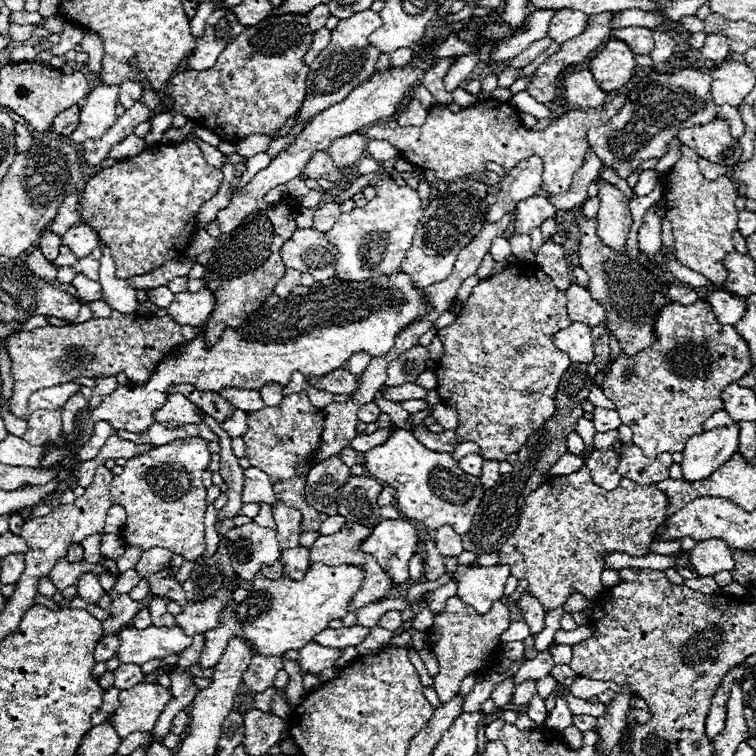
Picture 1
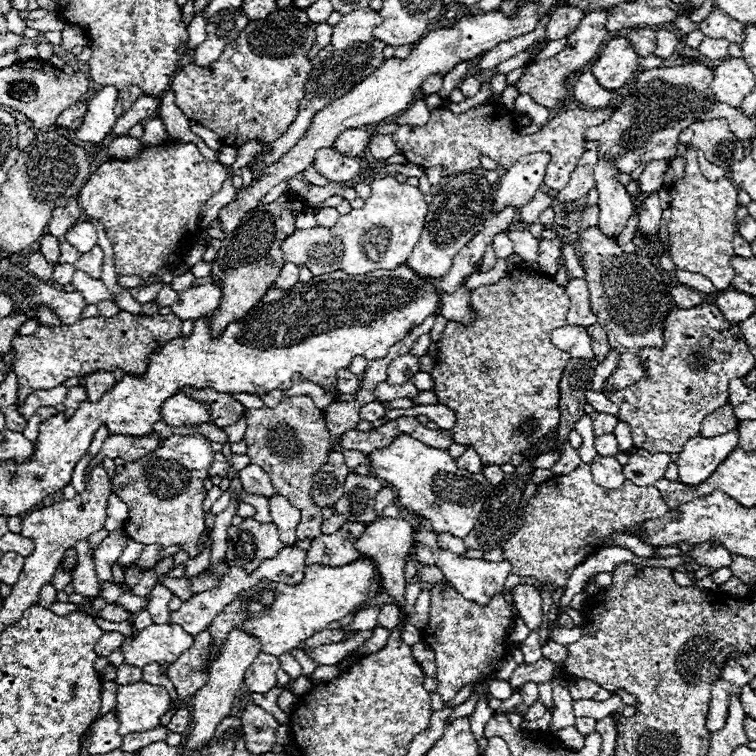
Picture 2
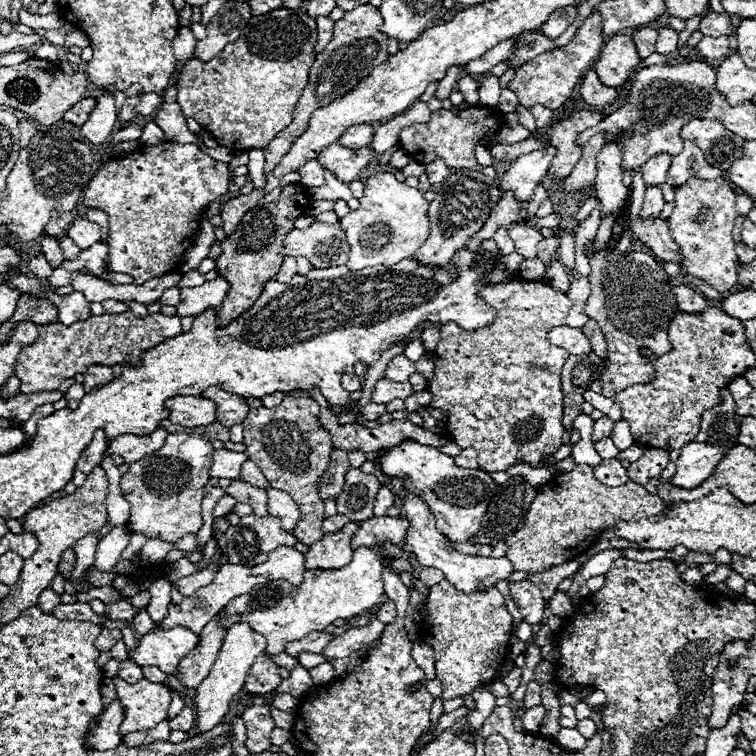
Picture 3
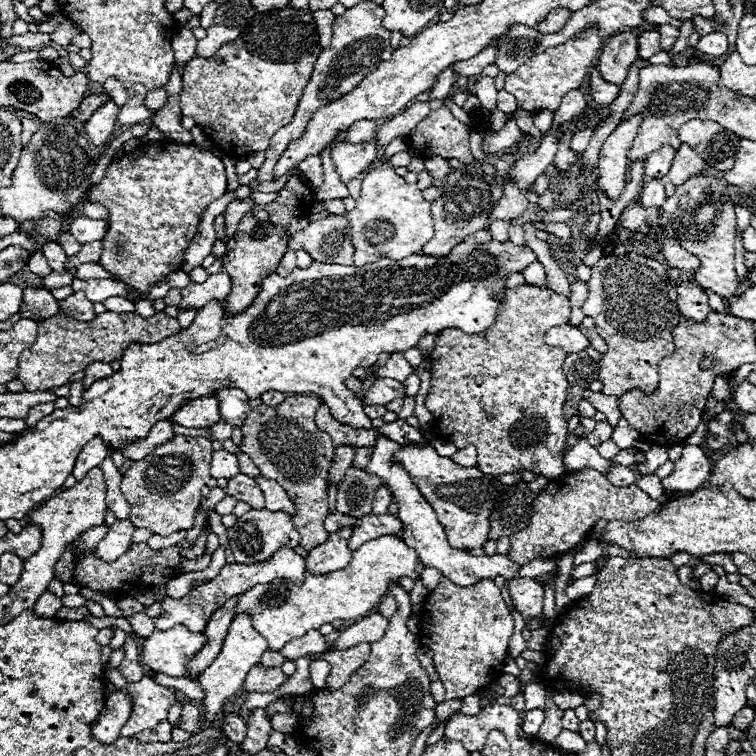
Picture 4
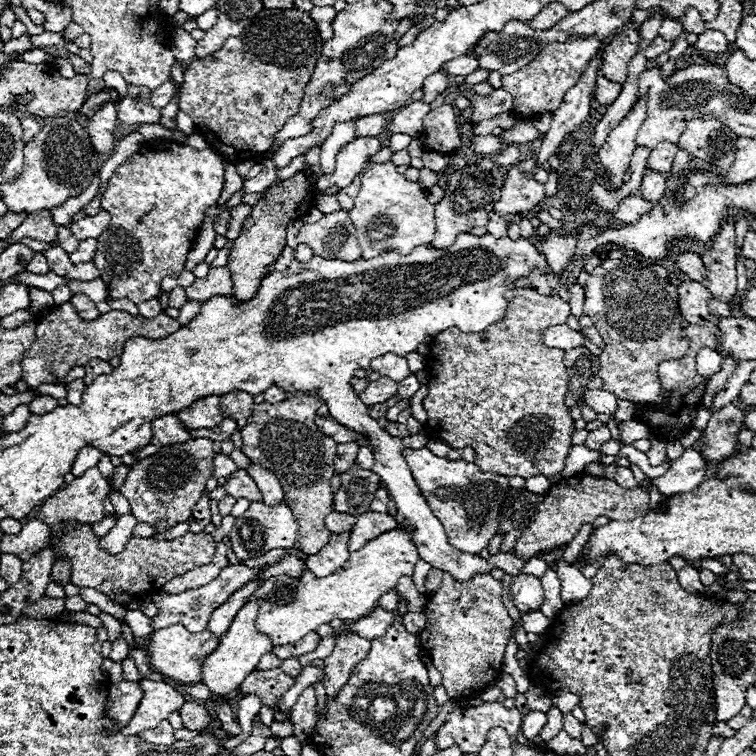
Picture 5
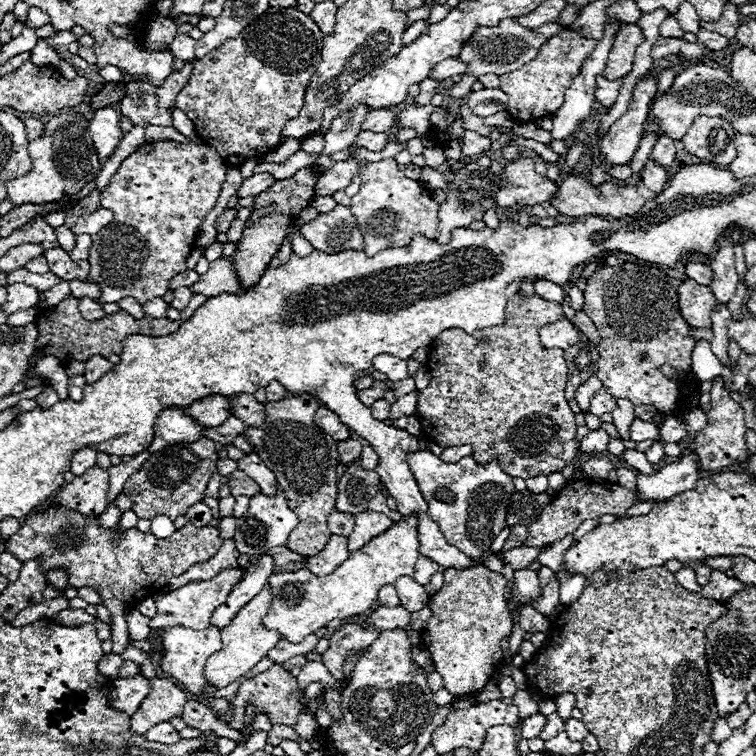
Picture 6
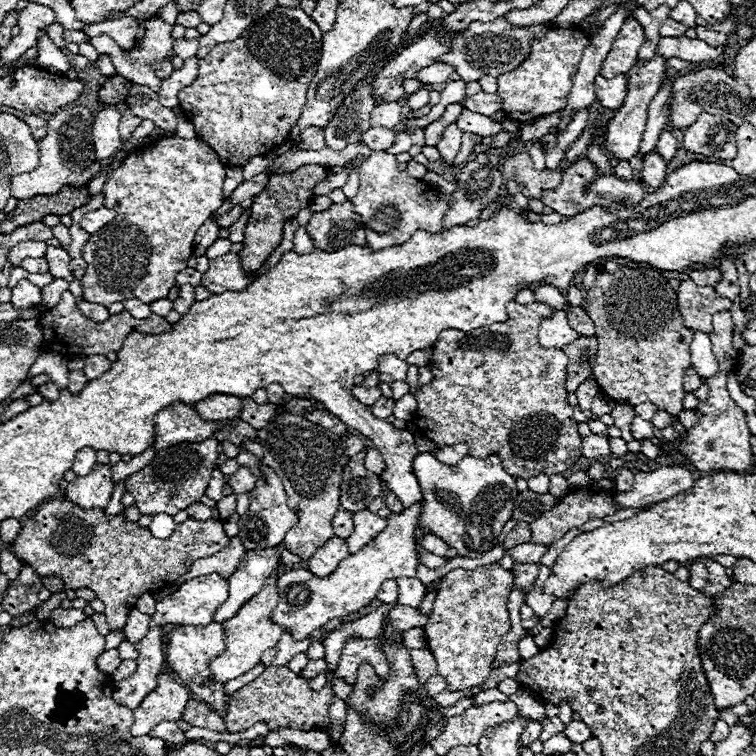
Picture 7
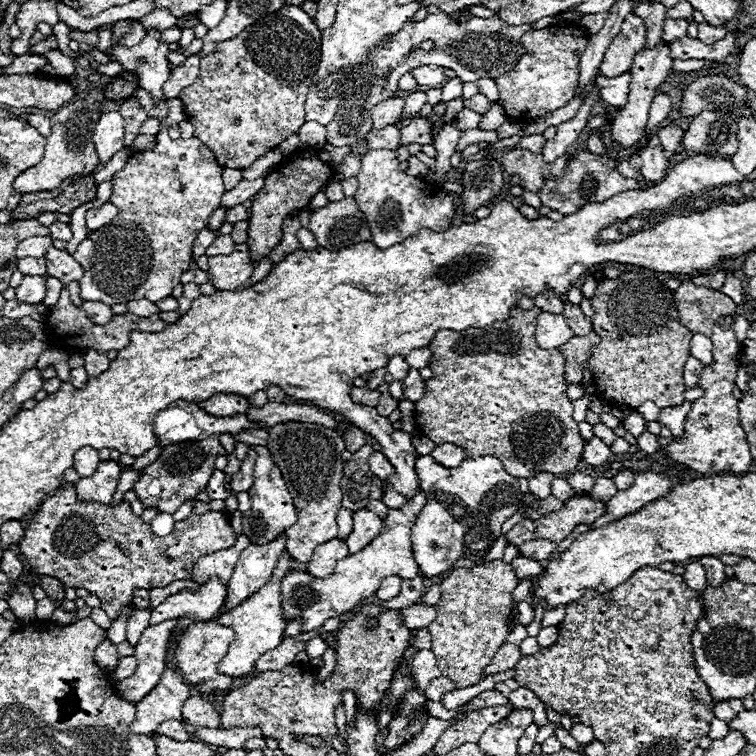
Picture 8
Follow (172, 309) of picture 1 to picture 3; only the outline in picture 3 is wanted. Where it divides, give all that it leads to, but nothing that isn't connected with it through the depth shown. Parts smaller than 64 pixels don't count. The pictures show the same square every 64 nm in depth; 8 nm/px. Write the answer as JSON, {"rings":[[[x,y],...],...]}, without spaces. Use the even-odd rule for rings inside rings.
{"rings":[[[224,278],[208,280],[202,286],[182,288],[180,302],[176,304],[176,314],[182,316],[198,316],[206,308],[218,308],[228,292],[228,282]]]}

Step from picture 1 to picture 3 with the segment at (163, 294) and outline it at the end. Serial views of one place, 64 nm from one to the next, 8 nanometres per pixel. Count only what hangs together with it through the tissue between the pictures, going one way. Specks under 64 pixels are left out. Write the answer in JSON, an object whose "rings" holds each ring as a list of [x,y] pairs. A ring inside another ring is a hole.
{"rings":[[[168,288],[168,290],[164,290],[164,296],[160,296],[158,302],[160,302],[162,306],[176,306],[176,302],[180,302],[180,290],[178,290],[178,288]]]}

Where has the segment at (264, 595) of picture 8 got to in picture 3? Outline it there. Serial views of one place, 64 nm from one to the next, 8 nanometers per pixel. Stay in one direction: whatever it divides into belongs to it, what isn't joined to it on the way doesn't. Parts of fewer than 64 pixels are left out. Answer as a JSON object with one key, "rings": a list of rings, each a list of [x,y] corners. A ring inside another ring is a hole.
{"rings":[[[236,622],[228,628],[218,658],[210,668],[208,678],[200,684],[200,688],[196,688],[196,696],[194,696],[194,710],[196,710],[196,726],[194,726],[194,734],[202,734],[212,730],[214,726],[218,726],[222,722],[222,718],[228,714],[228,706],[234,694],[240,692],[240,688],[244,686],[248,668],[254,664],[256,656],[264,654],[266,650],[266,640],[264,636],[256,634],[248,624],[244,622]]]}

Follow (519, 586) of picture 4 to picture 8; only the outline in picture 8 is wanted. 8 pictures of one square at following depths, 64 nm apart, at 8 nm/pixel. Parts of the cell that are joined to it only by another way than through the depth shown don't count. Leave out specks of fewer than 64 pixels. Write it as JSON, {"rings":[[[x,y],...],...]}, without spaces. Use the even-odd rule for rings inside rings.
{"rings":[[[514,558],[512,560],[512,568],[516,570],[516,576],[518,580],[524,580],[524,578],[536,578],[540,574],[540,562],[536,560],[530,560],[530,558]]]}

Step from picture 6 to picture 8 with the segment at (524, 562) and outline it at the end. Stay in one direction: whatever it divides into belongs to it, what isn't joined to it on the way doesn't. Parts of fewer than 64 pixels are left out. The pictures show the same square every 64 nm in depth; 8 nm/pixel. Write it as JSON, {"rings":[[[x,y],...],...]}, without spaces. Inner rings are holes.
{"rings":[[[530,540],[530,542],[524,542],[524,544],[518,546],[518,556],[526,556],[526,558],[532,558],[536,562],[542,562],[554,552],[554,548],[556,548],[554,542]]]}

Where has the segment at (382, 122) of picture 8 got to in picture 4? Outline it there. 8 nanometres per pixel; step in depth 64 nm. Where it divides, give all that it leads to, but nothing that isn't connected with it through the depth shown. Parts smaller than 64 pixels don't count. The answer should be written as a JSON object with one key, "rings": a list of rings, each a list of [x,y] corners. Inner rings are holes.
{"rings":[[[376,120],[354,122],[352,128],[348,128],[348,132],[346,132],[346,140],[344,140],[344,142],[374,142],[374,138],[376,138],[376,130],[378,130]]]}

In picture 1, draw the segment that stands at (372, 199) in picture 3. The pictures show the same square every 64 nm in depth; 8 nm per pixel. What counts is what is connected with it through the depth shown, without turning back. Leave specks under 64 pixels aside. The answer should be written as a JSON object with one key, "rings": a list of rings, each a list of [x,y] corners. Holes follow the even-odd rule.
{"rings":[[[384,178],[376,182],[376,198],[370,200],[364,208],[354,208],[348,214],[342,214],[332,230],[326,232],[328,242],[338,248],[338,264],[336,278],[364,280],[376,276],[388,276],[398,272],[406,252],[412,246],[412,238],[416,234],[416,222],[422,216],[418,190],[410,186],[398,186],[394,180]]]}

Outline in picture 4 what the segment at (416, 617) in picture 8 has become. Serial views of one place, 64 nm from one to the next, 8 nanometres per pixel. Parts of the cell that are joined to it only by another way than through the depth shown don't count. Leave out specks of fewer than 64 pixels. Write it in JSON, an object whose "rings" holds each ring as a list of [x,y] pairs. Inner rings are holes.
{"rings":[[[372,612],[368,618],[362,618],[354,622],[350,628],[346,628],[340,634],[340,638],[332,644],[332,650],[348,650],[352,646],[358,646],[360,642],[372,644],[378,638],[382,638],[386,626],[388,626],[388,620],[378,612]]]}

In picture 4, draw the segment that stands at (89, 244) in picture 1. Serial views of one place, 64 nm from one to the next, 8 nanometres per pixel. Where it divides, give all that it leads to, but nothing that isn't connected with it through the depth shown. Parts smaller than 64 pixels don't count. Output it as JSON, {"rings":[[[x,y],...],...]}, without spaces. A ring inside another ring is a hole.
{"rings":[[[78,216],[68,226],[68,232],[76,238],[76,242],[88,244],[88,242],[104,238],[104,234],[106,234],[106,222],[104,220],[90,220],[90,218]]]}

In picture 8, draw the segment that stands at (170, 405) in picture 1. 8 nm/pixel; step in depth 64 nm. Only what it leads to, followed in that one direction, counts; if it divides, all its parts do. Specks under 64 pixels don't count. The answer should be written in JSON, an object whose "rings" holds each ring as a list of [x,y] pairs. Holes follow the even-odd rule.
{"rings":[[[216,394],[216,398],[208,398],[208,402],[198,404],[206,414],[212,416],[236,416],[244,414],[248,408],[248,400],[236,394]]]}

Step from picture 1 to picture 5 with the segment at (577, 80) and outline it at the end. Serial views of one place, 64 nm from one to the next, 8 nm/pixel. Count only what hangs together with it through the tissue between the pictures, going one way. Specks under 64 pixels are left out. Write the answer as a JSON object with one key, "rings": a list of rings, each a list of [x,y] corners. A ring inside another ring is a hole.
{"rings":[[[598,72],[598,74],[596,74],[594,100],[596,100],[596,102],[600,102],[602,106],[610,106],[610,104],[616,100],[616,96],[620,94],[620,88],[622,88],[622,84],[610,82],[610,80],[606,80],[606,78]]]}

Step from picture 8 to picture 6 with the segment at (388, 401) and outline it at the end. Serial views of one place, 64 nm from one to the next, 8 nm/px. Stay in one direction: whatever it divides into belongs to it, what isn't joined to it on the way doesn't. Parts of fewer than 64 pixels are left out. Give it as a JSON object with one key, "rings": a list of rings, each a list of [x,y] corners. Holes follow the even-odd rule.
{"rings":[[[378,400],[378,402],[374,402],[370,406],[370,410],[372,410],[372,416],[376,420],[386,420],[388,418],[388,412],[390,412],[390,404],[386,400]]]}

